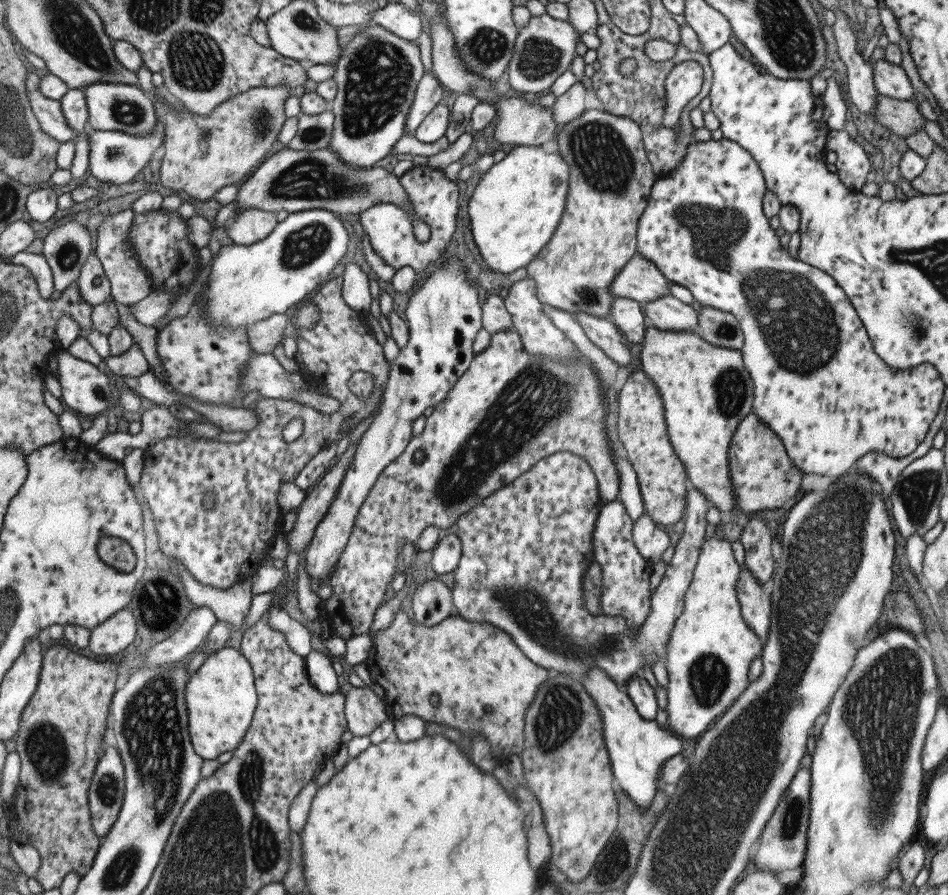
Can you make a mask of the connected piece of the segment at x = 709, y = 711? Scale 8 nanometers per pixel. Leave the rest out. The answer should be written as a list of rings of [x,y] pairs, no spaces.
[[[710,533],[700,549],[692,582],[686,590],[684,610],[678,616],[674,628],[670,630],[668,652],[665,657],[665,667],[669,677],[665,687],[668,699],[666,711],[667,719],[670,720],[670,730],[680,737],[701,736],[716,722],[718,716],[726,713],[726,709],[748,689],[750,666],[763,652],[764,642],[758,638],[758,634],[752,632],[752,628],[748,628],[748,624],[742,618],[738,593],[736,593],[736,582],[740,578],[741,566],[735,559],[731,543],[713,537]]]

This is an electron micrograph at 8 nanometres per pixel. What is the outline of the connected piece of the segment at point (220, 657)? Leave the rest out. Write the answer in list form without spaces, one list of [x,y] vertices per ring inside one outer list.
[[[224,648],[210,655],[204,664],[192,674],[186,684],[187,726],[190,728],[192,744],[196,754],[206,760],[216,759],[220,752],[233,751],[246,735],[257,708],[257,692],[251,665],[240,651]]]

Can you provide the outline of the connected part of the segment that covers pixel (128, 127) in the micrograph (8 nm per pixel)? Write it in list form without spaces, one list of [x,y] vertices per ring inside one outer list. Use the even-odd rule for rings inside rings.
[[[96,82],[82,86],[86,93],[86,105],[89,112],[89,126],[98,130],[118,130],[134,136],[150,136],[156,126],[156,110],[151,96],[140,86],[132,84],[108,84]]]

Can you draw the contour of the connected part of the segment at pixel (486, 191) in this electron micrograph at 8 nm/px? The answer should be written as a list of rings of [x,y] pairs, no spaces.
[[[516,146],[482,175],[468,202],[472,235],[489,267],[509,274],[524,268],[557,230],[567,206],[568,163],[560,153],[545,152],[540,146]]]

